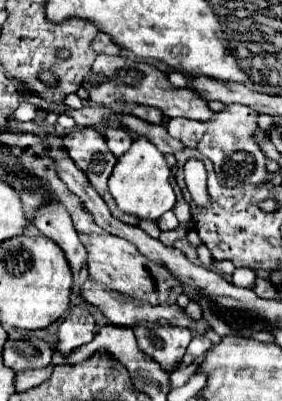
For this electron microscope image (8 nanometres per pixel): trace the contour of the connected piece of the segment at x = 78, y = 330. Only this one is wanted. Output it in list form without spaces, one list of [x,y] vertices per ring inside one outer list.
[[[77,312],[77,314],[69,314],[69,318],[65,318],[59,324],[59,342],[57,342],[57,350],[67,356],[71,354],[75,348],[87,344],[89,340],[93,340],[93,330],[95,330],[95,318],[87,312]]]

